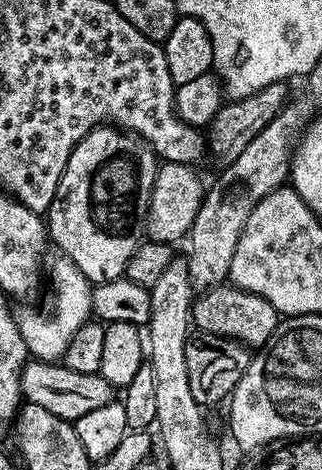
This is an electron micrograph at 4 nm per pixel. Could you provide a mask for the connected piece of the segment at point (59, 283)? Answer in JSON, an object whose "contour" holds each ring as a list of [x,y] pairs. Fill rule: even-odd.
{"contour":[[[59,255],[57,259],[50,264],[50,301],[43,306],[42,312],[26,308],[16,316],[27,353],[35,360],[61,361],[62,355],[68,350],[68,342],[72,342],[72,334],[76,334],[76,330],[80,330],[80,326],[84,326],[92,316],[90,281],[80,274],[80,270],[67,256]]]}

